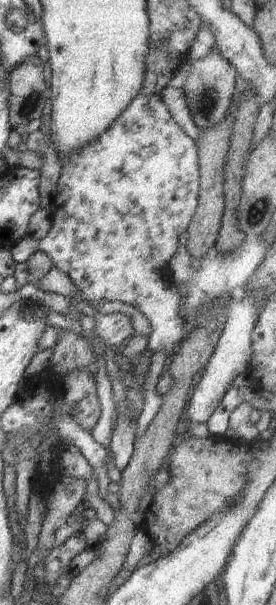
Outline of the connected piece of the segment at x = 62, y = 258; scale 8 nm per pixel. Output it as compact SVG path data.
M140 93L131 100L131 104L121 112L121 116L117 116L117 120L103 134L99 134L91 144L87 144L81 150L73 152L73 156L65 156L62 159L60 176L56 186L57 195L54 198L53 210L51 212L53 226L47 236L41 242L35 244L37 250L43 250L52 259L52 264L73 282L73 285L83 296L84 301L91 308L97 310L99 304L111 301L118 301L119 303L137 308L147 318L147 322L151 326L147 350L153 354L160 351L165 352L166 356L173 354L176 351L177 345L185 338L183 332L186 323L179 316L181 292L179 292L176 286L167 288L167 280L165 280L167 268L165 268L165 262L170 262L175 252L177 252L179 236L188 230L197 206L199 206L200 171L198 168L198 150L195 142L173 121L169 110L167 110L159 95Z

